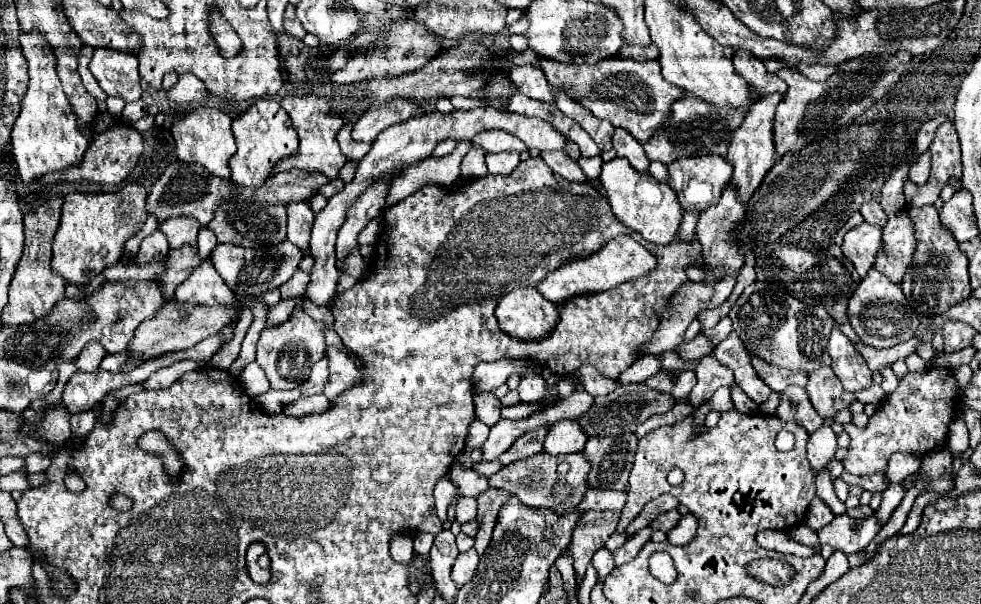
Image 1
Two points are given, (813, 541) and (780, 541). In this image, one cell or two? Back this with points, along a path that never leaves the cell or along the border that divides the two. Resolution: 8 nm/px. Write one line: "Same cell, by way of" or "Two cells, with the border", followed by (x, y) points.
Two cells, with the border (786, 529), (787, 534), (789, 535), (789, 538), (791, 540), (794, 540), (799, 544), (804, 544), (805, 546), (810, 546), (814, 550), (814, 555)

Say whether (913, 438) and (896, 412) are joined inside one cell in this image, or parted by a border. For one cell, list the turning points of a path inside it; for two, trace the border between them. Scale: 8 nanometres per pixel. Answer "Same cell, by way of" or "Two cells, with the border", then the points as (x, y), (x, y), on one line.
Same cell, by way of (912, 422)

